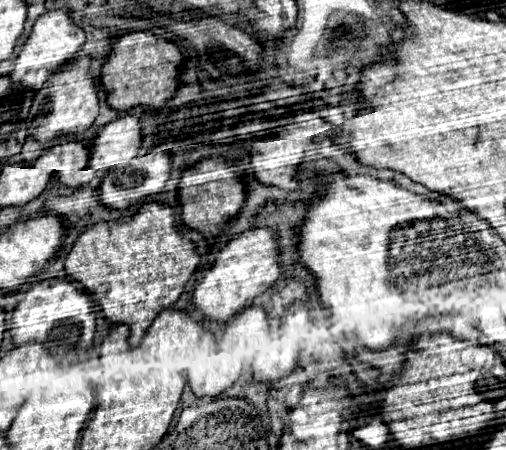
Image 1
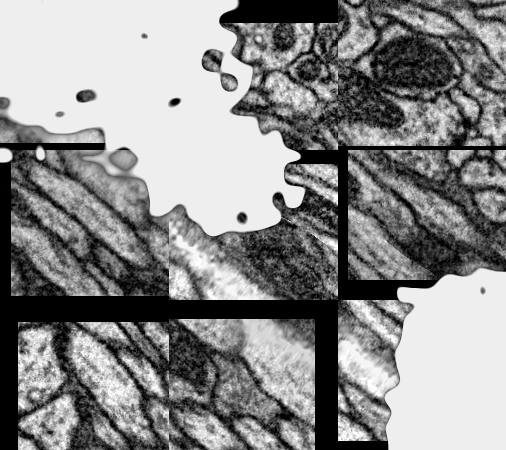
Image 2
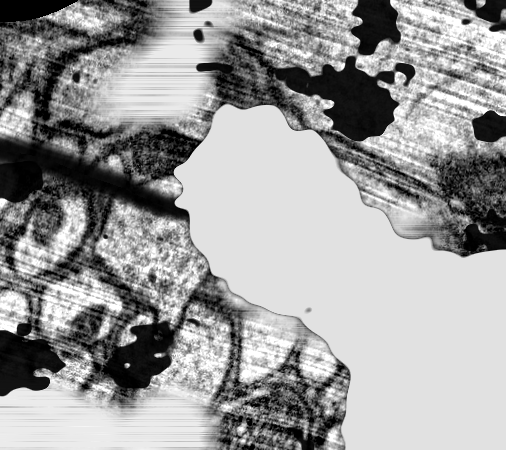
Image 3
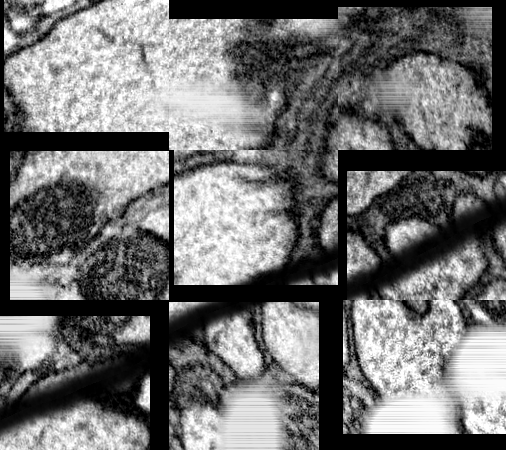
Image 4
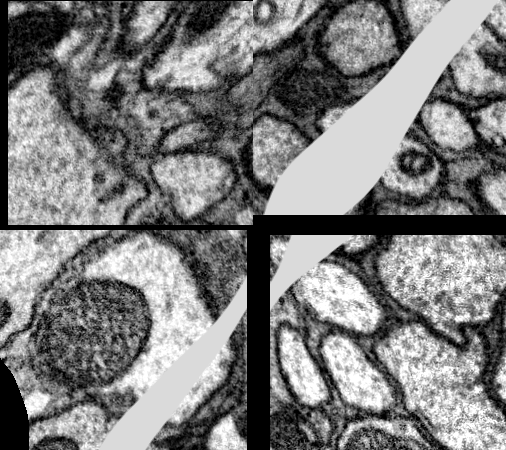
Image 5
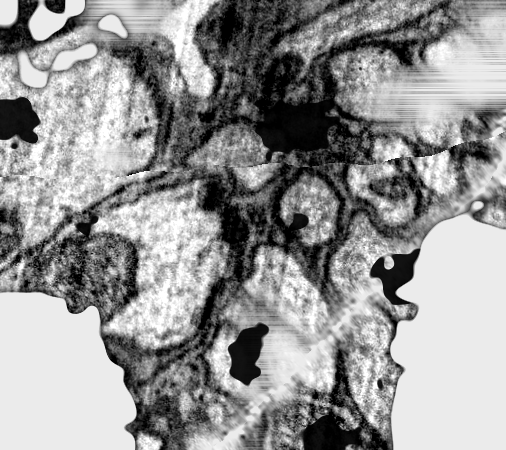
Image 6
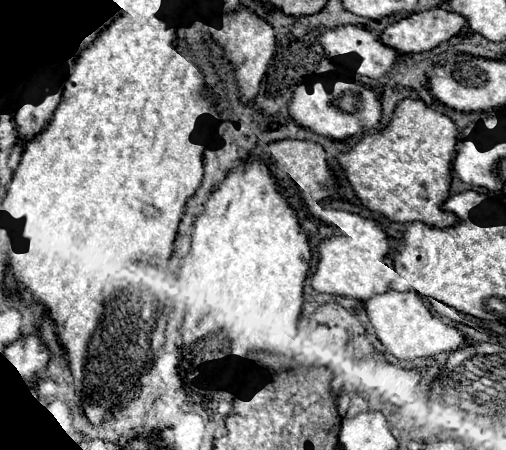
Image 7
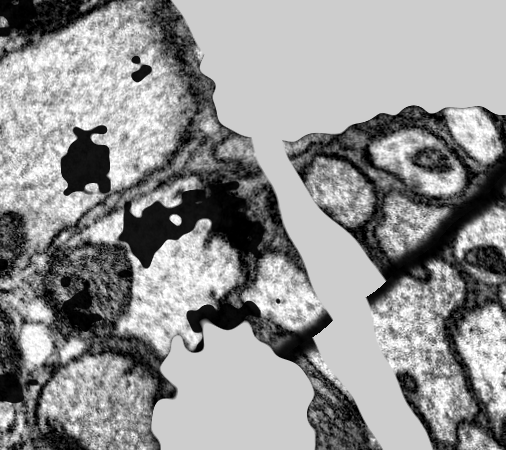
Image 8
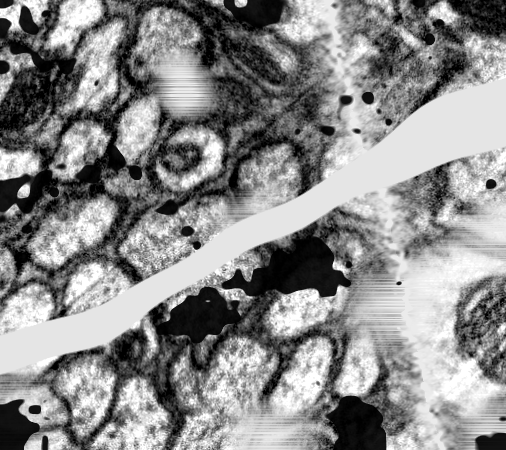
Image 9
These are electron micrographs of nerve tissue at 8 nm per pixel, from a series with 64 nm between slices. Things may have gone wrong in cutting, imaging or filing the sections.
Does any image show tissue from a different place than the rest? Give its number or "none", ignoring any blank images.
2

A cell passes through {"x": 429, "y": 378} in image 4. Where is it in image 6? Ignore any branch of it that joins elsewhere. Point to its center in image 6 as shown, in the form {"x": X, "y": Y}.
{"x": 389, "y": 379}

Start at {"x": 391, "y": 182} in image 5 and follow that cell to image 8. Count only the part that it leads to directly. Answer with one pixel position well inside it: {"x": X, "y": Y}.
{"x": 433, "y": 169}

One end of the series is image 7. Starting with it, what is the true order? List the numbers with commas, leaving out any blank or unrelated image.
7, 3, 4, 8, 6, 1, 9, 5

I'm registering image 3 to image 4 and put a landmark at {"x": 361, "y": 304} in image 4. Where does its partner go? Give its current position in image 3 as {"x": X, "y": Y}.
{"x": 226, "y": 321}

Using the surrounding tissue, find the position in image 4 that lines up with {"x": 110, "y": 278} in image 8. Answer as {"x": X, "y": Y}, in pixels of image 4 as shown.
{"x": 145, "y": 278}

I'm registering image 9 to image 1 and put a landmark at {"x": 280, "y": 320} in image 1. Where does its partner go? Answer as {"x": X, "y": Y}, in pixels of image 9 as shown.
{"x": 341, "y": 348}

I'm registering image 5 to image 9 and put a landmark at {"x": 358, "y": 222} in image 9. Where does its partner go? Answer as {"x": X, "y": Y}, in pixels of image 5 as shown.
{"x": 229, "y": 200}

